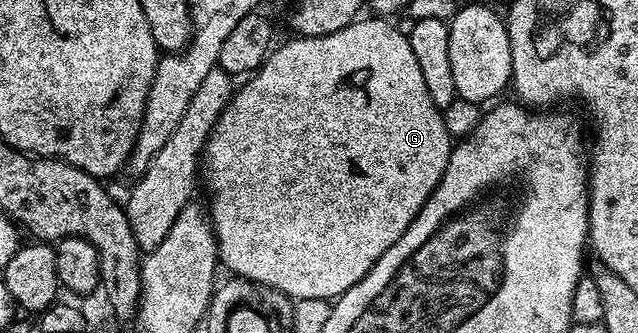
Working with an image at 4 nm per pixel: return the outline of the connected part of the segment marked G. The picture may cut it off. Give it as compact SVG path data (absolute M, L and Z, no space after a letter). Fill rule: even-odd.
M356 19L351 24L341 27L341 31L333 31L324 37L296 36L294 38L295 41L285 42L280 49L279 46L272 48L271 52L267 55L266 61L244 80L247 82L240 89L238 86L232 92L231 101L225 107L225 111L221 111L221 115L217 119L213 131L207 136L207 143L204 145L201 154L201 177L202 180L207 180L207 193L211 196L211 222L209 222L209 225L215 234L215 243L219 246L218 260L221 262L222 268L224 265L231 272L228 274L234 275L236 278L253 281L257 285L267 285L271 289L281 291L296 302L305 299L331 301L334 298L340 297L345 291L349 291L349 287L353 287L353 283L360 281L371 270L373 263L377 263L377 259L381 259L381 255L385 255L385 251L389 251L389 247L393 247L393 243L397 243L397 239L401 239L401 235L405 235L409 223L413 223L413 219L421 211L421 207L431 198L433 191L441 183L441 175L445 175L445 167L449 163L449 155L453 148L453 138L449 135L449 131L445 131L442 112L433 103L433 99L429 99L429 91L425 88L425 78L421 75L421 67L417 64L417 59L413 55L411 38L400 35L390 20L363 20Z

